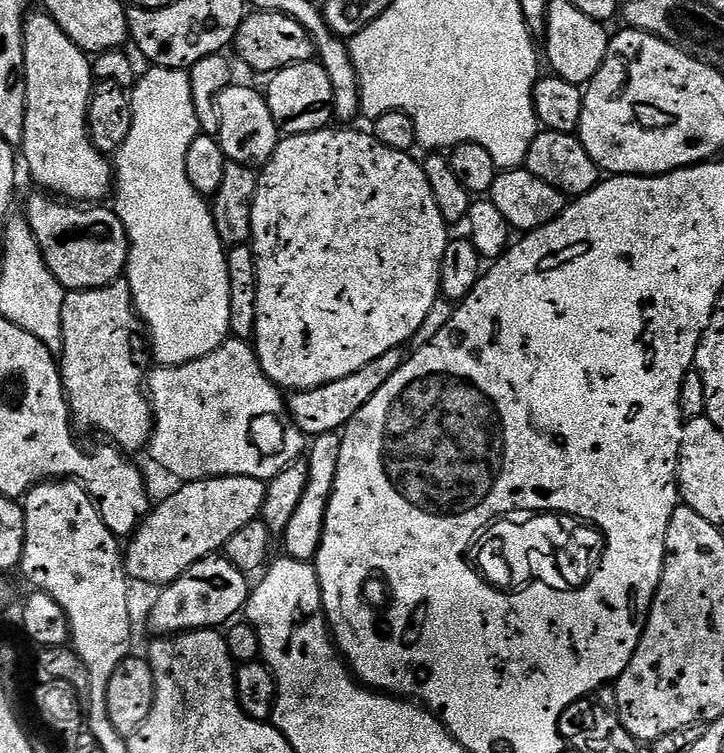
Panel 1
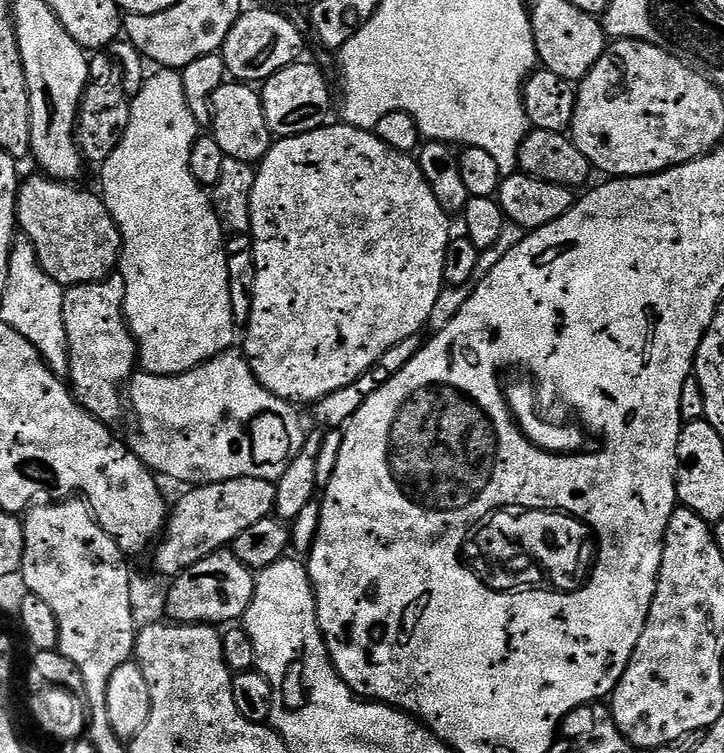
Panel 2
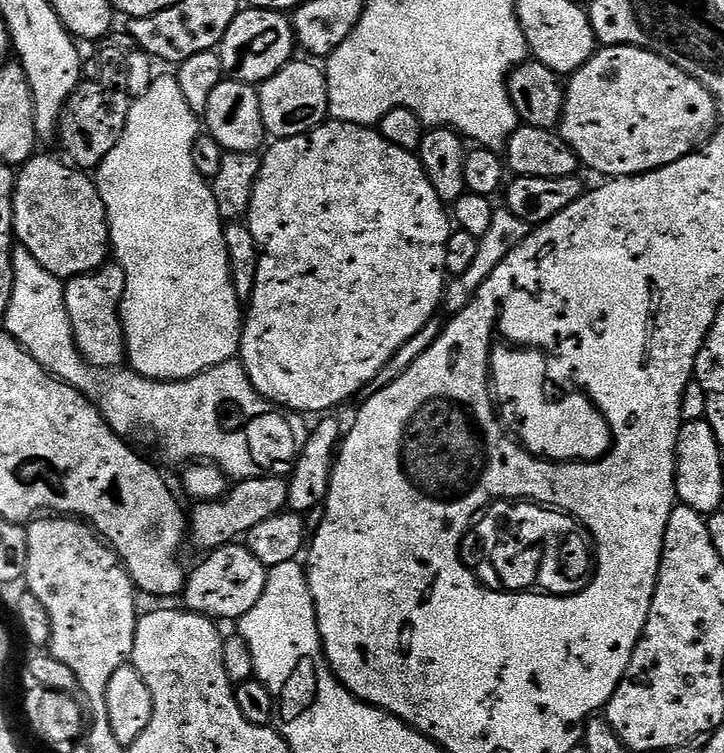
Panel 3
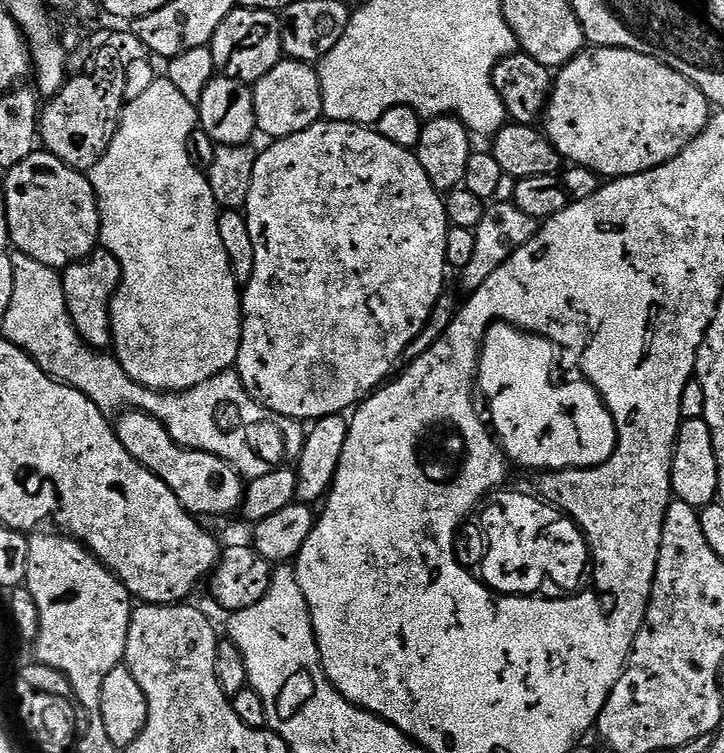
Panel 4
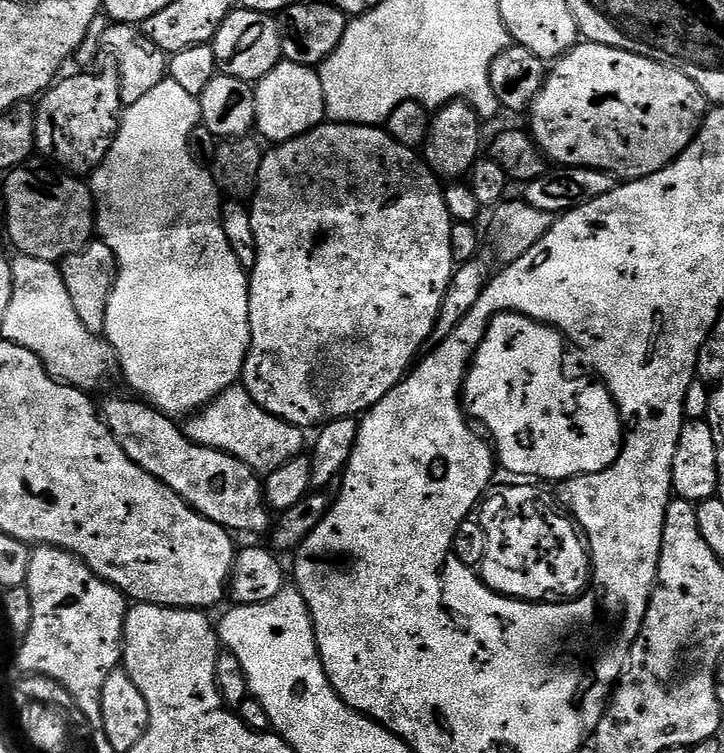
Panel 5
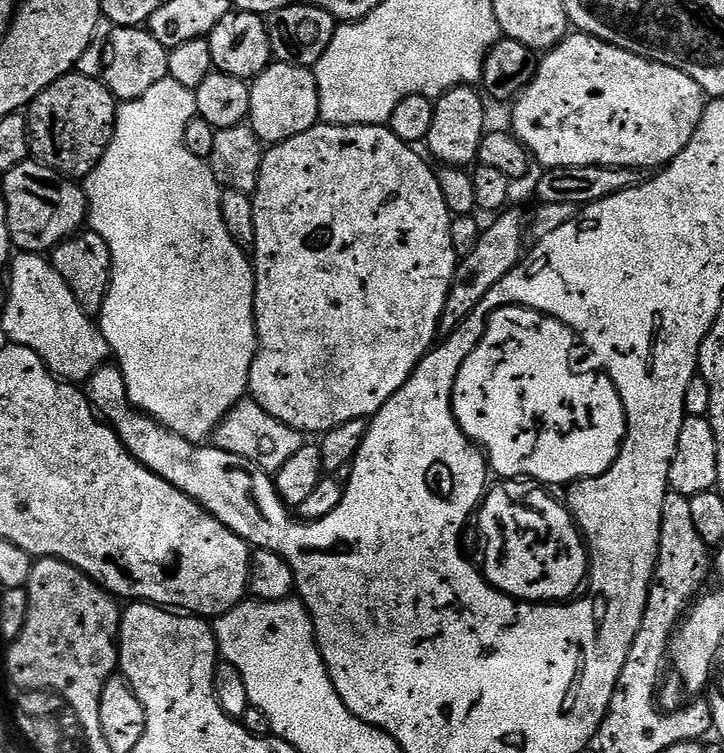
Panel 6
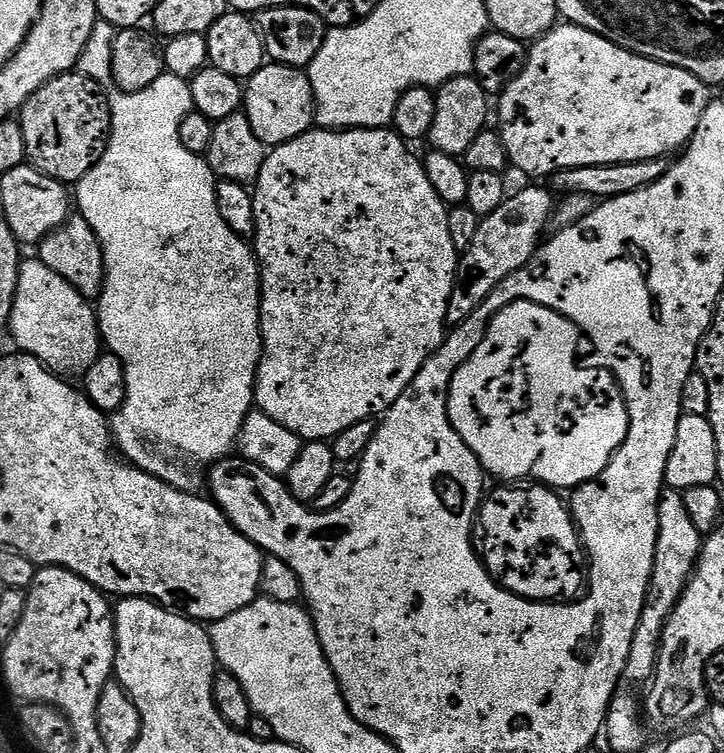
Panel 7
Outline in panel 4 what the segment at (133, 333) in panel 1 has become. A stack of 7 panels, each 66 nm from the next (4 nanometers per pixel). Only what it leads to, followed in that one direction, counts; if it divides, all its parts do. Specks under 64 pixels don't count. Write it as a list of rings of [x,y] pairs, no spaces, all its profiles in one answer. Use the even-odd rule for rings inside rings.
[[[97,250],[85,260],[63,269],[62,279],[70,318],[84,342],[97,350],[107,349],[112,344],[112,299],[120,288],[121,278],[118,258],[106,250]]]

